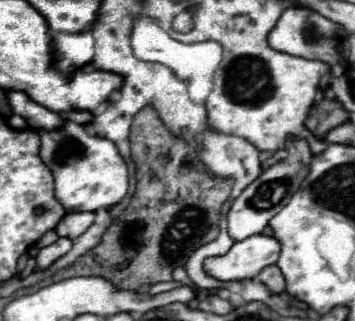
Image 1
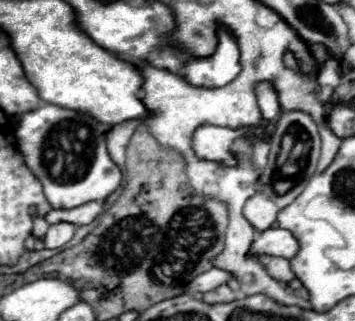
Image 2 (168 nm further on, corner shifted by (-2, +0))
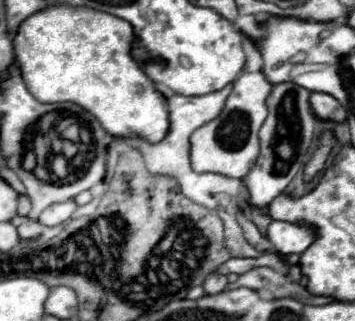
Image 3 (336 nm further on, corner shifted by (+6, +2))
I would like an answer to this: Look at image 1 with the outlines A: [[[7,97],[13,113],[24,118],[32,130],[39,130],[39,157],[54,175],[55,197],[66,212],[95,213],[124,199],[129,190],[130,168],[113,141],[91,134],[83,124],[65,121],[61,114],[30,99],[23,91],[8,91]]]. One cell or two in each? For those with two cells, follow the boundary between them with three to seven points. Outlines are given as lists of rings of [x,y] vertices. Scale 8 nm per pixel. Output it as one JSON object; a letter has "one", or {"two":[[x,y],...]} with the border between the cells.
{"A":{"two":[[65,121],[57,128],[39,130]]}}

